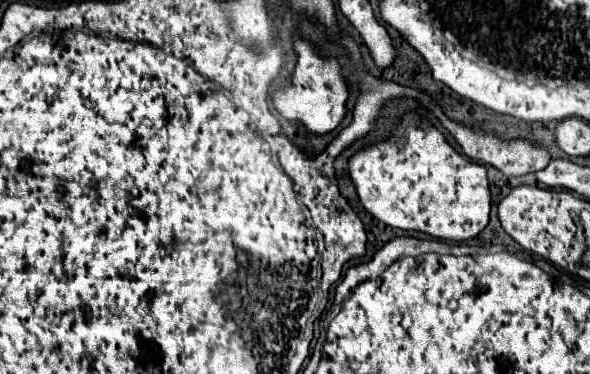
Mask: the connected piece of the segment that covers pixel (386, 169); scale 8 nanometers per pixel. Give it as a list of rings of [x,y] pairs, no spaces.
[[[407,113],[395,137],[377,143],[349,159],[349,173],[363,207],[395,229],[427,233],[447,241],[477,237],[491,209],[487,169],[459,155],[445,137],[417,113]]]

